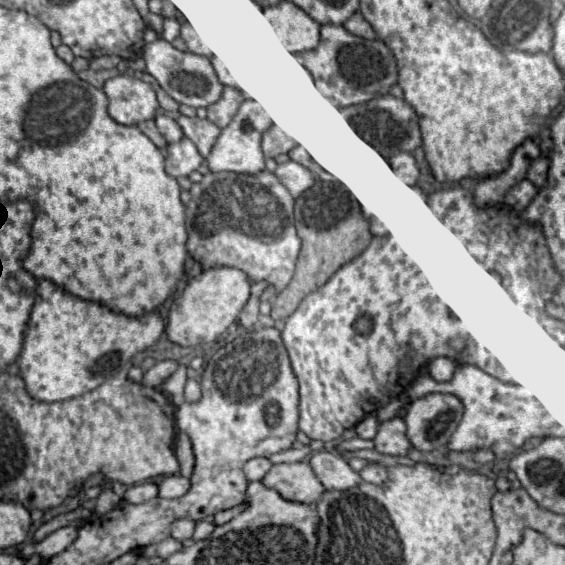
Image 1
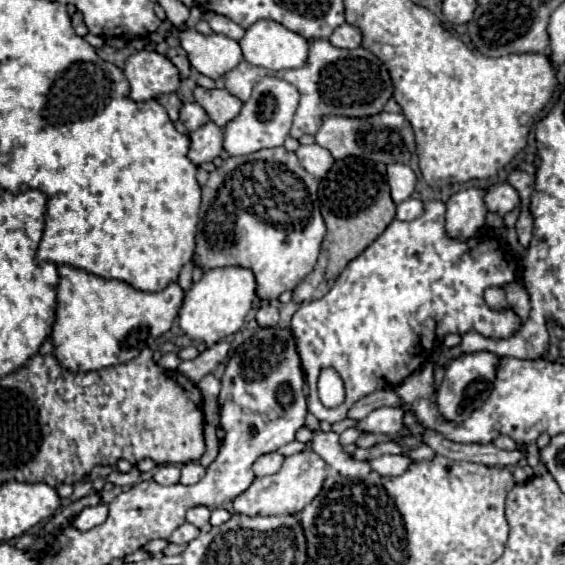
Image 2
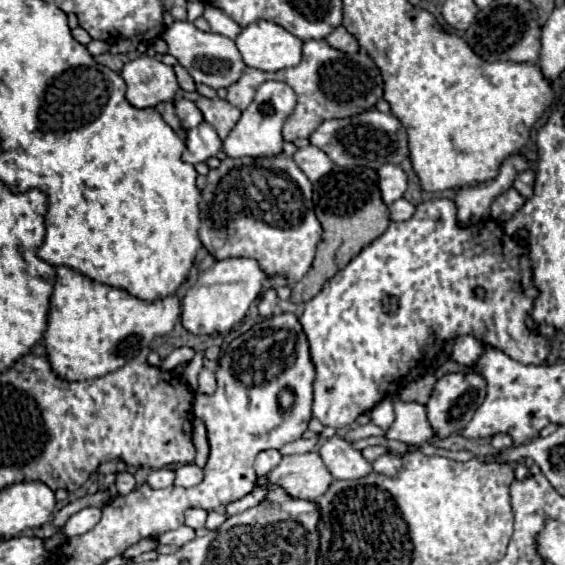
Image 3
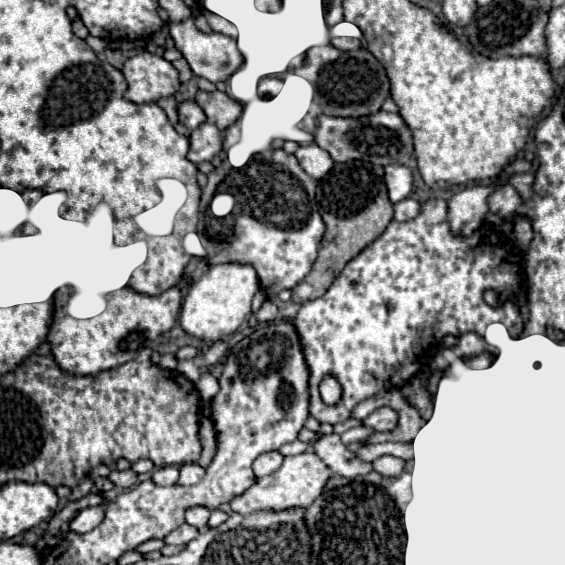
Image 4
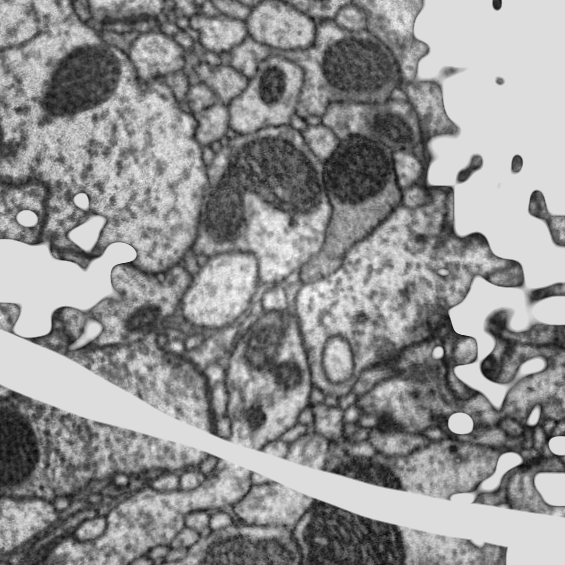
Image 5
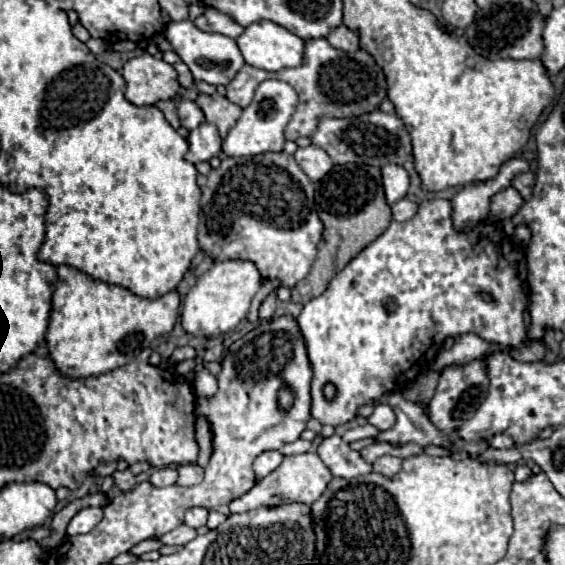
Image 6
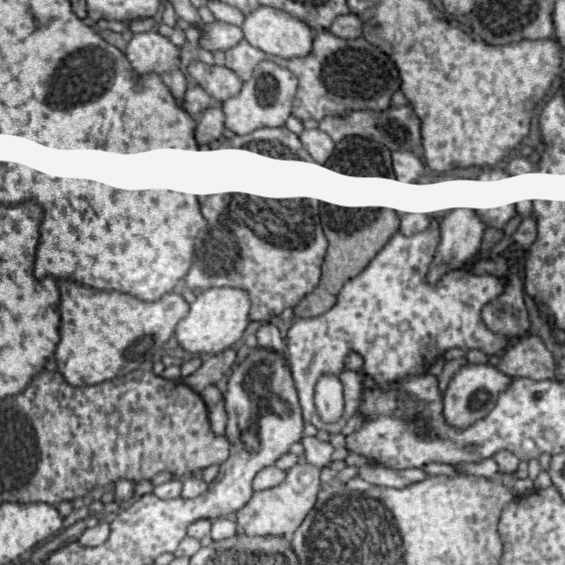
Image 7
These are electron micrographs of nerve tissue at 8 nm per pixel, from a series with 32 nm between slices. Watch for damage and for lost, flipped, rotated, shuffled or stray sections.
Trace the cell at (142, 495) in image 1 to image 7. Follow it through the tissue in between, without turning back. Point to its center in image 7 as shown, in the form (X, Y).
(171, 489)

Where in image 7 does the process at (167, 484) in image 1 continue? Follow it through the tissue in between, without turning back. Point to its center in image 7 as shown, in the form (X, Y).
(192, 487)

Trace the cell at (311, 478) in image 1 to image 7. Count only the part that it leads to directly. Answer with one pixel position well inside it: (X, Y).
(276, 512)

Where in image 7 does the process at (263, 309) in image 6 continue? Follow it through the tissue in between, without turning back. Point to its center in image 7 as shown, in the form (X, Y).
(268, 334)

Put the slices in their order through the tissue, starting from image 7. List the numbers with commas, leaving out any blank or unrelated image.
7, 5, 2, 4, 6, 3, 1

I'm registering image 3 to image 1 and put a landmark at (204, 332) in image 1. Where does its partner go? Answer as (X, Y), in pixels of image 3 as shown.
(219, 320)

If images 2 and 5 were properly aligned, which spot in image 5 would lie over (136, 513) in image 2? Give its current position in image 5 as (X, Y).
(133, 523)

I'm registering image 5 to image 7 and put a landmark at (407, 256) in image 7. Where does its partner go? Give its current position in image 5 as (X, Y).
(412, 225)

